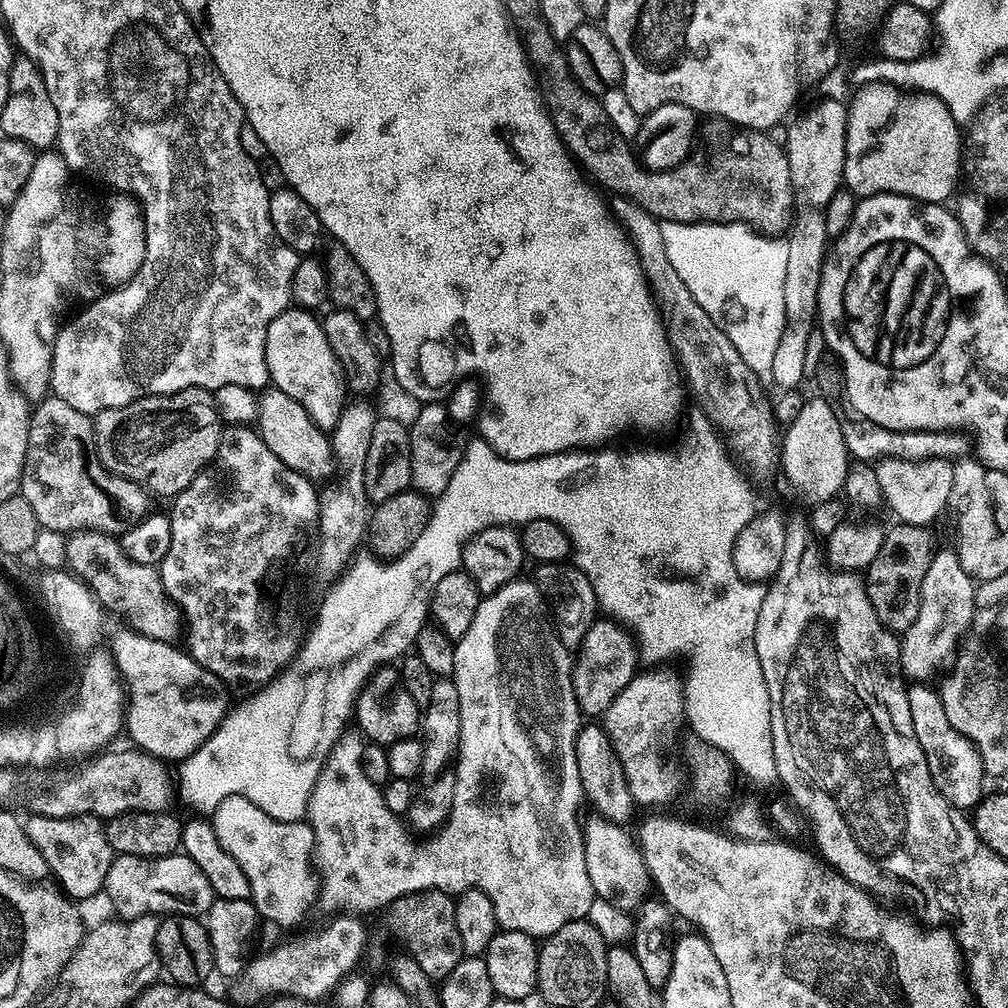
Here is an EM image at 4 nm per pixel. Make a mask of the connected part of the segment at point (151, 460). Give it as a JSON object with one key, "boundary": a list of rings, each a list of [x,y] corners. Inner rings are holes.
{"boundary":[[[187,388],[186,390],[178,390],[174,394],[166,394],[165,396],[147,396],[141,400],[130,402],[126,406],[102,410],[92,417],[92,433],[94,434],[94,442],[96,443],[96,457],[100,459],[102,467],[116,476],[121,476],[130,482],[140,485],[141,488],[151,493],[153,497],[168,496],[167,498],[175,498],[182,490],[186,490],[186,486],[190,486],[194,482],[197,474],[203,472],[216,459],[216,451],[220,445],[221,431],[222,419],[220,411],[217,408],[213,393],[206,388]]]}

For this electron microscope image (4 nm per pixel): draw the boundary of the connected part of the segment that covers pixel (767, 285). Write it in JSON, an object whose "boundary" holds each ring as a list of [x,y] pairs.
{"boundary":[[[663,222],[660,229],[662,230],[662,242],[666,242],[666,258],[670,258],[670,266],[674,266],[674,270],[678,270],[678,278],[682,278],[682,282],[686,282],[686,290],[690,290],[694,302],[698,302],[698,306],[702,306],[702,310],[706,310],[706,314],[710,314],[712,321],[724,331],[726,338],[730,338],[730,342],[734,344],[734,350],[738,350],[738,354],[742,354],[742,358],[746,362],[746,366],[752,371],[753,376],[760,378],[768,374],[773,365],[774,350],[777,349],[778,342],[782,339],[783,328],[786,326],[785,291],[783,289],[787,260],[785,241],[746,224],[679,224],[678,222]]]}

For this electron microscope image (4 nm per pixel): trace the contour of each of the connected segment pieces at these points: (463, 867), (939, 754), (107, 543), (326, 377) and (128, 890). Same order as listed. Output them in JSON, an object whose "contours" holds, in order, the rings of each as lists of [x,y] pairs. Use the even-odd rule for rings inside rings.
{"contours":[[[[517,578],[496,592],[489,592],[483,597],[474,610],[474,622],[470,622],[470,630],[462,634],[460,640],[455,641],[454,670],[450,679],[456,683],[458,690],[458,714],[462,717],[460,727],[460,751],[454,761],[456,775],[456,793],[448,820],[443,828],[439,829],[426,844],[414,844],[413,835],[406,827],[405,821],[393,814],[386,806],[381,785],[370,782],[362,770],[362,754],[365,741],[361,733],[356,730],[345,731],[338,738],[338,742],[328,755],[323,770],[318,776],[318,782],[312,791],[306,813],[307,823],[312,826],[312,833],[316,839],[314,862],[318,867],[318,874],[322,883],[323,899],[328,899],[332,910],[340,910],[343,904],[349,904],[351,911],[356,914],[372,912],[375,908],[384,909],[391,906],[394,901],[411,892],[446,892],[459,894],[468,888],[477,888],[489,896],[496,911],[497,925],[506,932],[521,932],[533,938],[547,938],[554,935],[566,922],[574,922],[587,917],[592,900],[597,898],[594,886],[590,886],[590,874],[586,874],[586,850],[584,849],[584,831],[582,829],[582,815],[580,804],[584,800],[584,791],[578,778],[578,762],[576,761],[576,735],[582,727],[582,713],[572,681],[574,656],[570,649],[560,641],[560,633],[549,615],[550,609],[540,593],[540,587],[531,579]]],[[[916,682],[908,688],[912,732],[918,738],[918,746],[922,746],[922,754],[926,754],[930,778],[934,778],[934,786],[938,786],[942,798],[961,810],[975,809],[986,792],[986,773],[982,758],[974,745],[965,736],[958,734],[954,726],[950,726],[950,718],[946,718],[946,709],[940,701],[939,691],[927,686],[927,683]]],[[[86,528],[71,533],[65,542],[65,558],[72,575],[92,591],[105,613],[121,616],[128,623],[125,625],[140,636],[169,642],[176,638],[181,614],[165,594],[159,571],[151,564],[131,560],[115,535]]],[[[289,306],[270,322],[270,330],[266,330],[268,379],[275,388],[290,394],[319,428],[332,430],[346,405],[344,371],[334,350],[330,350],[330,342],[326,342],[323,323],[312,316],[311,311]]],[[[183,854],[159,856],[153,860],[141,856],[116,856],[104,879],[103,891],[108,892],[108,900],[116,911],[113,913],[122,920],[133,920],[139,916],[159,917],[161,914],[200,918],[205,915],[214,899],[210,882],[206,882],[206,874],[202,874],[202,870],[194,866],[191,858]]]]}

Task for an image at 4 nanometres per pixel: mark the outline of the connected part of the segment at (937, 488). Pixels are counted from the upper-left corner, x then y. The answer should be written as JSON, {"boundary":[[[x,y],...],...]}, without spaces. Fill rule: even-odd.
{"boundary":[[[888,459],[875,465],[883,501],[894,512],[899,523],[931,527],[955,493],[953,463],[949,460],[928,459],[908,461]]]}

